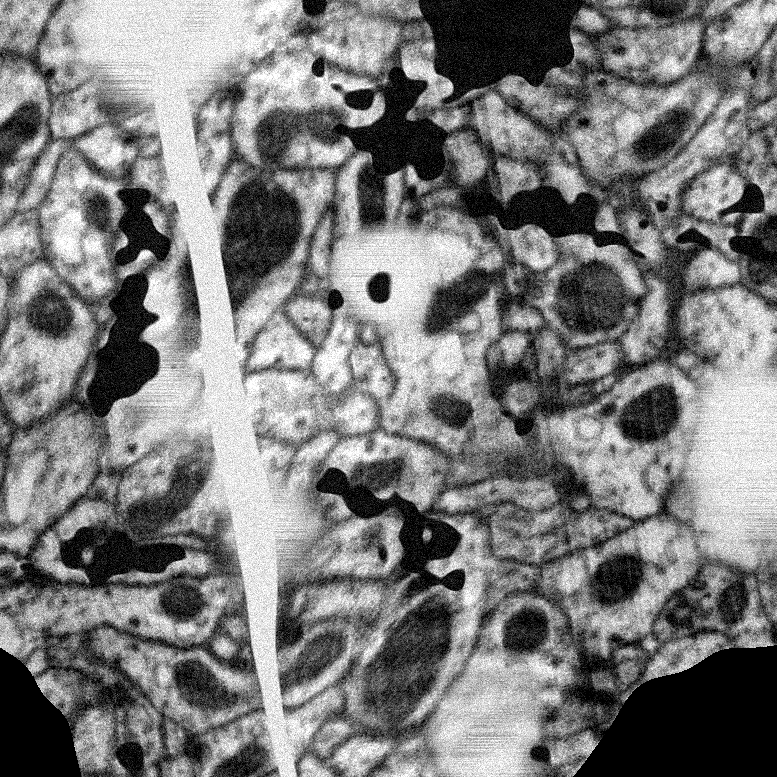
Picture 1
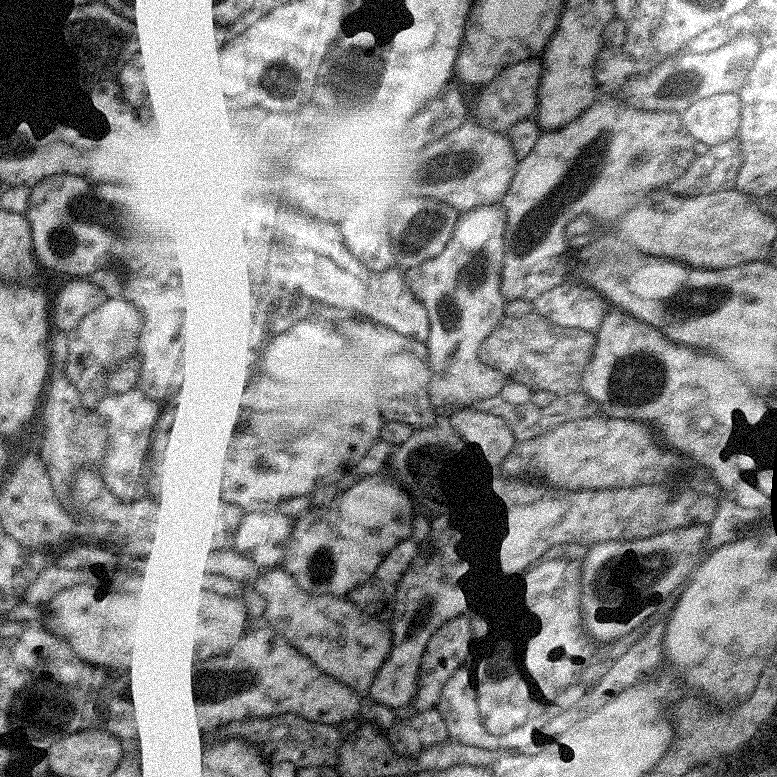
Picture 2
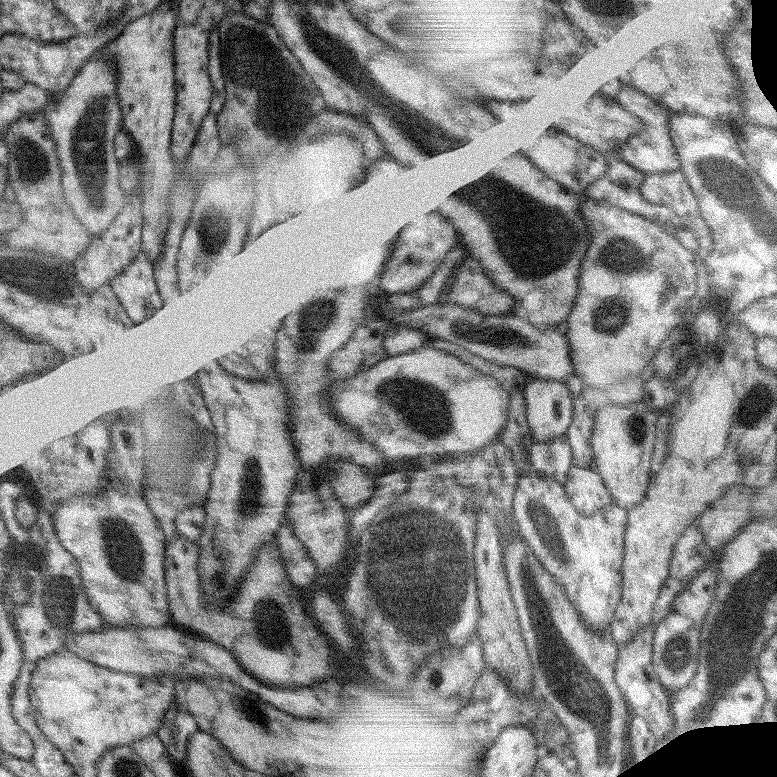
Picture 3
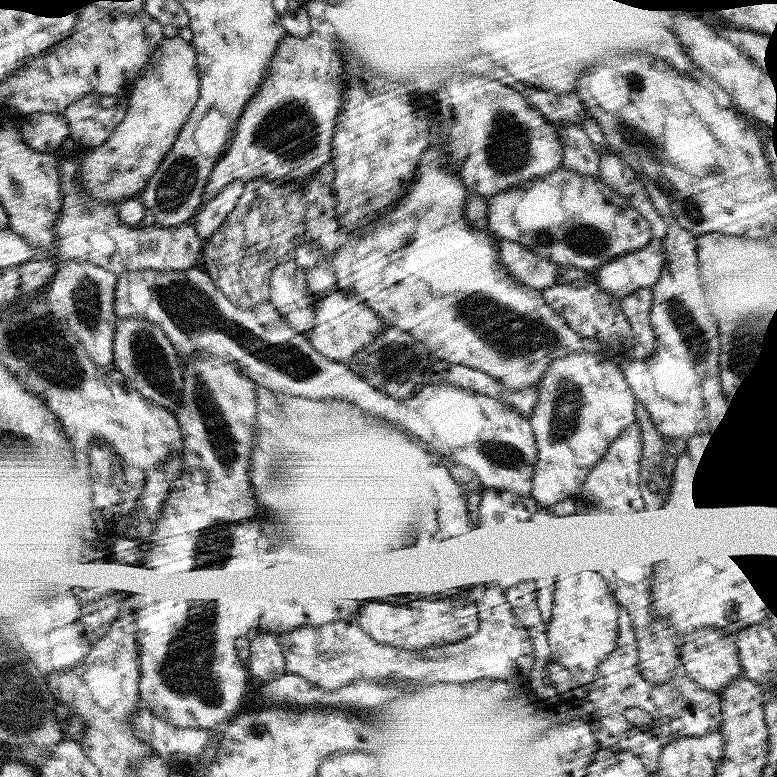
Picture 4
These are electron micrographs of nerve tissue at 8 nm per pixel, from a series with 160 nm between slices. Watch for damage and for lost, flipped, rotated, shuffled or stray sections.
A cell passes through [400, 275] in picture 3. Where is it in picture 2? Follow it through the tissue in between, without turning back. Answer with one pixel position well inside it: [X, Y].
[491, 440]

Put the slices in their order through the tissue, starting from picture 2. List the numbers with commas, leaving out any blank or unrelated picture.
2, 4, 1, 3

